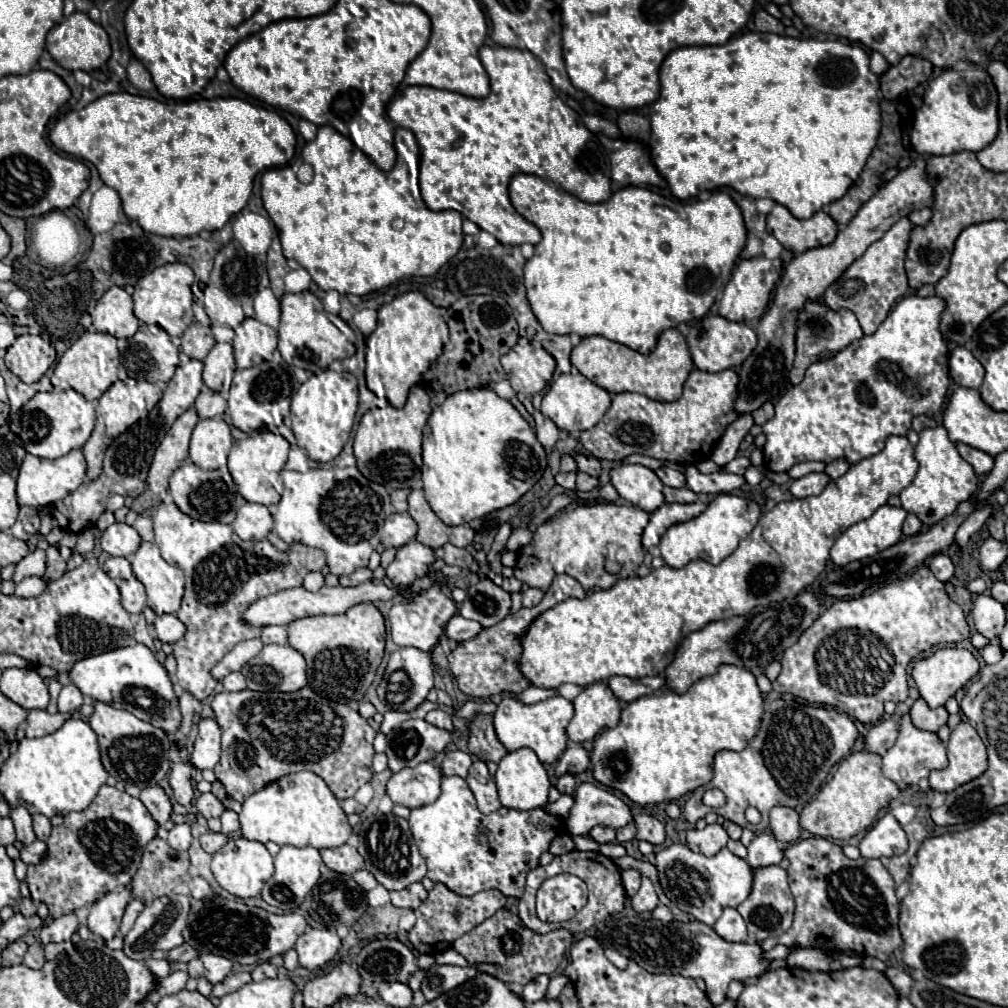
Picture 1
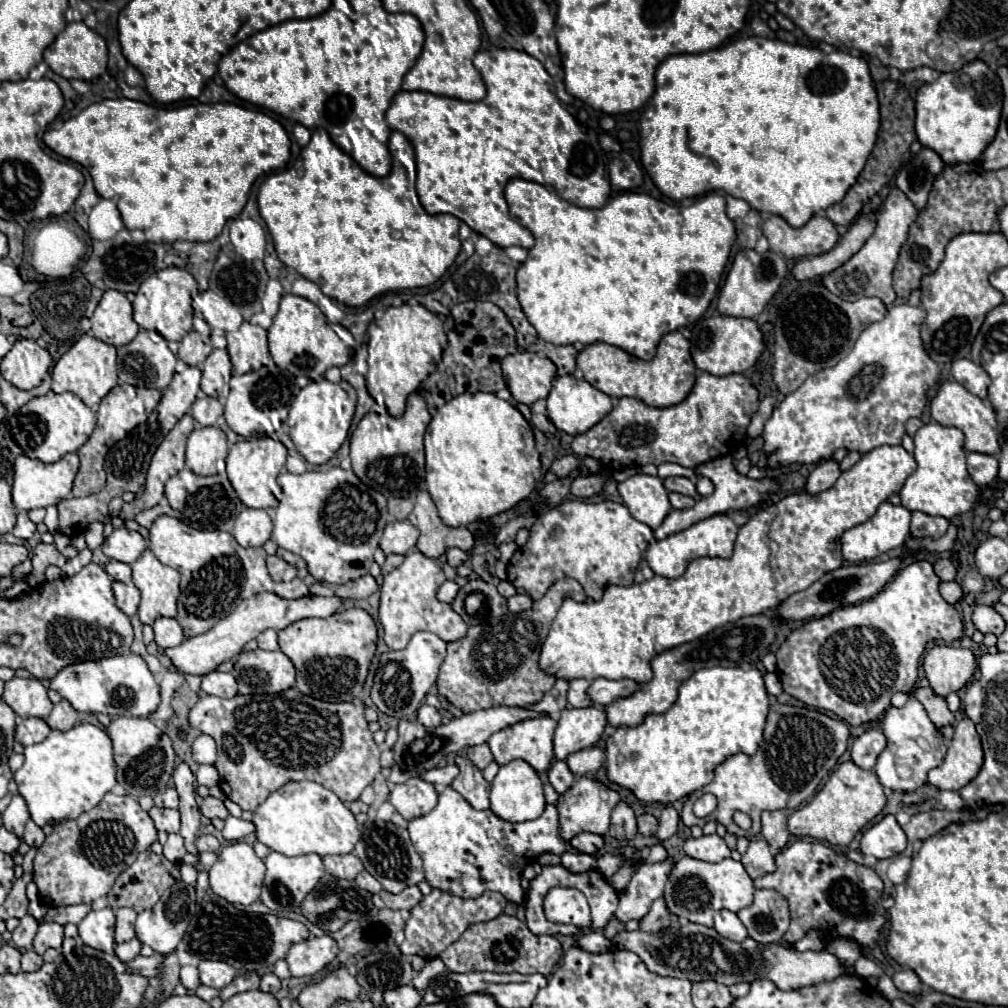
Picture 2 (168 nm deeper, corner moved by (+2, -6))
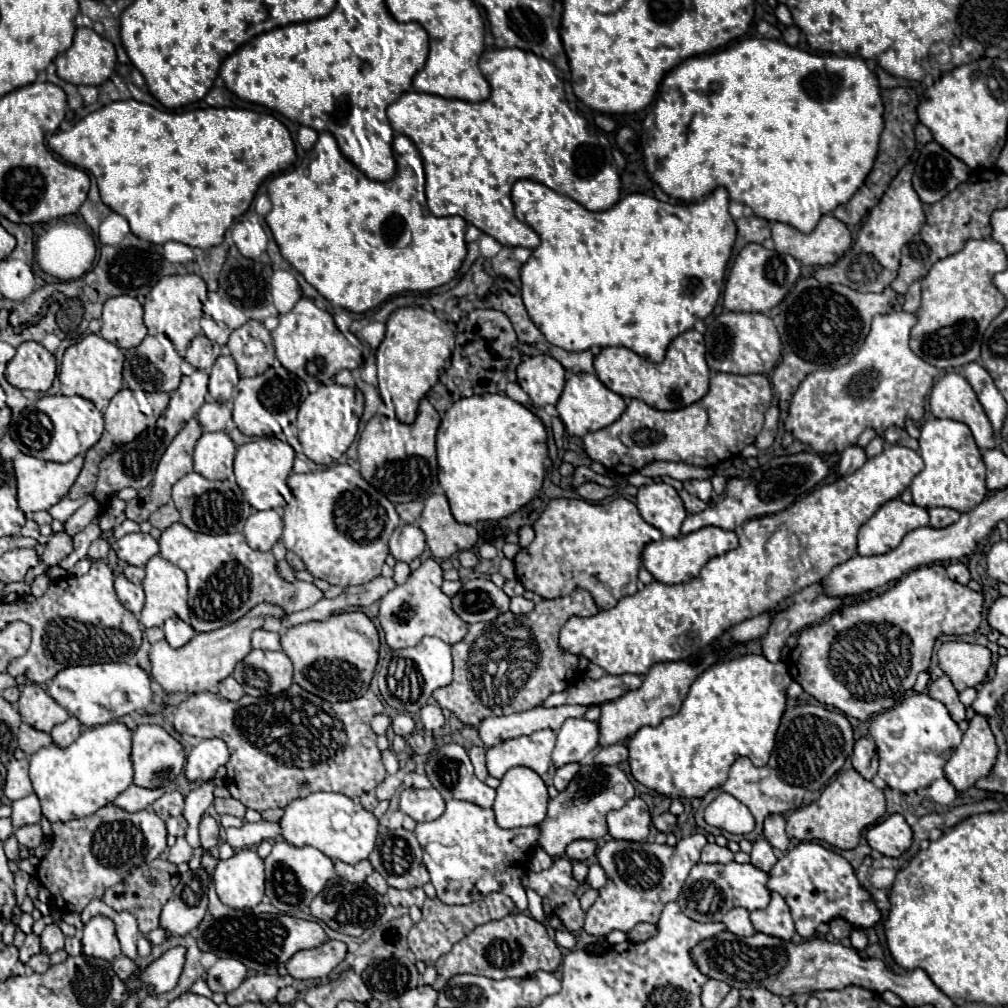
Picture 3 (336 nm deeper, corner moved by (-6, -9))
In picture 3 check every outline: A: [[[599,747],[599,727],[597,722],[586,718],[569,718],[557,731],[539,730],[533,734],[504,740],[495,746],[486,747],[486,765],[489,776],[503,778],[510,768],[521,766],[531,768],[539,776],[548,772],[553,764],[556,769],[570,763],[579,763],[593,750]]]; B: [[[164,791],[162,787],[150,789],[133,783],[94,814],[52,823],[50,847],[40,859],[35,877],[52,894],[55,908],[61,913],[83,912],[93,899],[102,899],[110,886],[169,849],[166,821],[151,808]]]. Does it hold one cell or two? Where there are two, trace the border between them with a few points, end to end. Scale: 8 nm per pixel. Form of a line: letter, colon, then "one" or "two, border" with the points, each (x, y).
A: two, border (556, 731), (555, 742), (550, 756), (552, 763)
B: two, border (112, 803), (130, 812), (150, 808)

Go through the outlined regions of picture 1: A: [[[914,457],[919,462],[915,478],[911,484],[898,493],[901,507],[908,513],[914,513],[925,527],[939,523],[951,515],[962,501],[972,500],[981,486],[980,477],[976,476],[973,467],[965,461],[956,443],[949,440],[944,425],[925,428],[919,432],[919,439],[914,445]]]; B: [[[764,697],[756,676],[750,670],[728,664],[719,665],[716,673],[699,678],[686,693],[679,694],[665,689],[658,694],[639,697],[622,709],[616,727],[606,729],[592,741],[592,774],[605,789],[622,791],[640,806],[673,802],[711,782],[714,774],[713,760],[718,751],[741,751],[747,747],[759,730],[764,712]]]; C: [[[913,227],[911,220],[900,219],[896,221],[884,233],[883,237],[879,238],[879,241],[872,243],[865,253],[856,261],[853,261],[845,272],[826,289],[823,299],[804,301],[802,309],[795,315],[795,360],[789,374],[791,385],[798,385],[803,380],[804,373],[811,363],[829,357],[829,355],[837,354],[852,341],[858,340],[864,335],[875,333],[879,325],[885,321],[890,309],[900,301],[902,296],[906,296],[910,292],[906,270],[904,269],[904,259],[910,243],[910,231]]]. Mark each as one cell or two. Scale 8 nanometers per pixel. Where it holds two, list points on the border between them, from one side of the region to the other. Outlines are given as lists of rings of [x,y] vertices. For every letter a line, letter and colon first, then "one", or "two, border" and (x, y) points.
A: one
B: one
C: two, border (823, 299), (830, 308), (848, 308), (856, 317), (864, 334)

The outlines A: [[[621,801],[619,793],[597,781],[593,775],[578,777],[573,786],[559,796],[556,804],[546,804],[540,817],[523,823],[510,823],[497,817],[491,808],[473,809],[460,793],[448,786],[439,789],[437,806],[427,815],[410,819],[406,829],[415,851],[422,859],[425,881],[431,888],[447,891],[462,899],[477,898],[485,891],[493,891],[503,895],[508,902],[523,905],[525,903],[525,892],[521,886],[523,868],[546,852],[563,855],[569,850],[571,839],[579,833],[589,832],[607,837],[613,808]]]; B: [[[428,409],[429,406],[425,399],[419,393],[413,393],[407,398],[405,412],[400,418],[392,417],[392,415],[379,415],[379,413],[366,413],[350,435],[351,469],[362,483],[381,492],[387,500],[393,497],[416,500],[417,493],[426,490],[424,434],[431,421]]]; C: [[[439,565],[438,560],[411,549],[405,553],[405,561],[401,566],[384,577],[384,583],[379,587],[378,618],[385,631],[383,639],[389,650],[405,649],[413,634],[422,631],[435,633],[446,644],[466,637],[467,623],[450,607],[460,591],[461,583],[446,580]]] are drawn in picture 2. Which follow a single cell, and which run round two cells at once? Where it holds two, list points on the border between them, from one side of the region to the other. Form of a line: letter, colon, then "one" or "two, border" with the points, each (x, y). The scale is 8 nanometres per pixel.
A: two, border (556, 804), (560, 835), (568, 843)
B: one
C: two, border (446, 580), (436, 590), (436, 596), (441, 601), (449, 604)

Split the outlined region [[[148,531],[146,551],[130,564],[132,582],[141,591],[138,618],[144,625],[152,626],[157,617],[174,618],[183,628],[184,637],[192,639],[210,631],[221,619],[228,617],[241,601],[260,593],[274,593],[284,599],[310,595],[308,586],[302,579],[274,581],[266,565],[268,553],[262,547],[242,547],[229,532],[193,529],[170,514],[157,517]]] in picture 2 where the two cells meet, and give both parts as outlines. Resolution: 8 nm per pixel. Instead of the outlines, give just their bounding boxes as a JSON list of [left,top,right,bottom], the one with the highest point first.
[[147,514,310,639],[130,547,181,626]]

